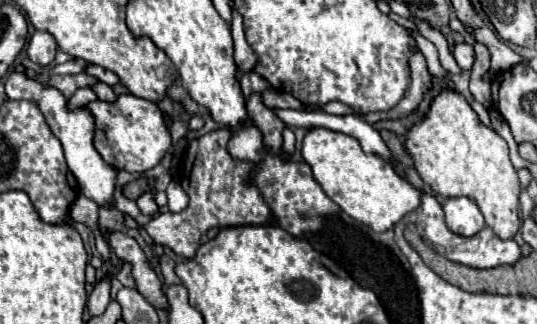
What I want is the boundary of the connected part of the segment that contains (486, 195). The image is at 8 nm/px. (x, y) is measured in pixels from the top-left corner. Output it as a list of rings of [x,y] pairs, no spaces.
[[[446,88],[432,100],[428,114],[406,132],[404,150],[412,156],[424,184],[436,194],[442,198],[472,198],[498,238],[514,238],[521,226],[520,182],[508,158],[508,146],[492,128],[478,120],[478,114],[458,90]]]

